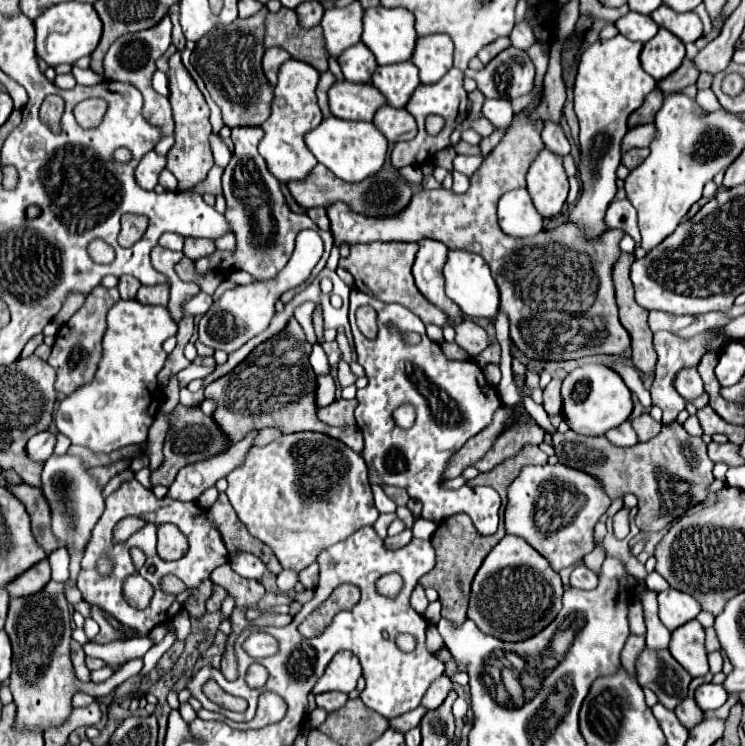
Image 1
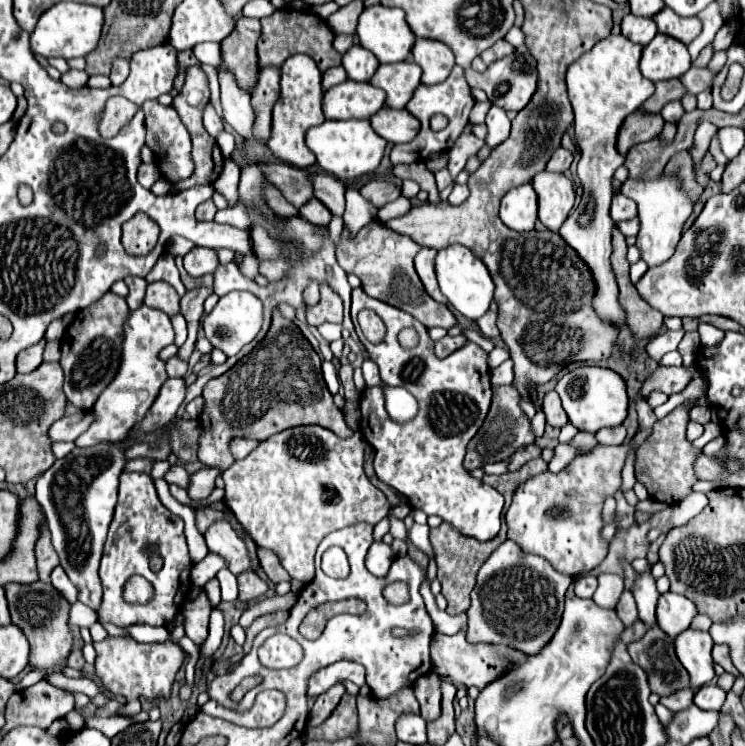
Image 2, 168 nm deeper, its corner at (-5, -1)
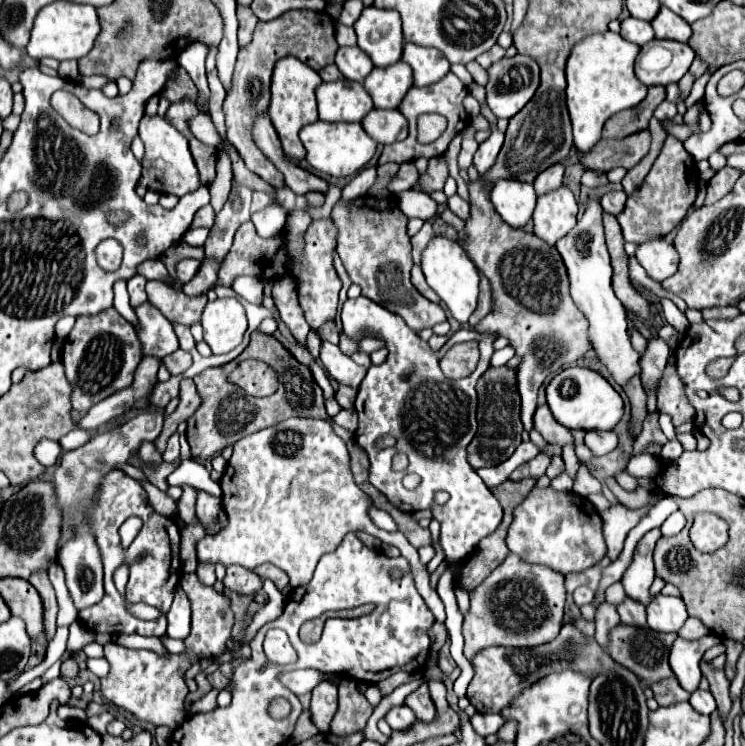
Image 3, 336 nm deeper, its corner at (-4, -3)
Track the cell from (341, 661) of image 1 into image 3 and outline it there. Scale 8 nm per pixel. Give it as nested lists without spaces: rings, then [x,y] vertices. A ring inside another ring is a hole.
[[[292,670],[292,672],[280,674],[280,682],[284,682],[284,686],[288,690],[292,690],[296,696],[302,696],[302,694],[312,692],[312,688],[316,688],[322,682],[322,672],[318,672],[318,670]]]

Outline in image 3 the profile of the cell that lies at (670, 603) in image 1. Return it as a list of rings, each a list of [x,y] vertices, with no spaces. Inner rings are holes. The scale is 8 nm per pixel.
[[[658,594],[646,606],[648,626],[656,632],[678,632],[688,618],[682,598]]]

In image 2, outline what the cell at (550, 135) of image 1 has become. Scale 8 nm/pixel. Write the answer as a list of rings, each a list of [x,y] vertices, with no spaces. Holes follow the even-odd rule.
[[[559,146],[553,152],[553,156],[551,156],[549,164],[547,164],[547,170],[551,170],[551,172],[565,172],[565,170],[569,170],[571,162],[573,162],[573,154],[567,148]]]

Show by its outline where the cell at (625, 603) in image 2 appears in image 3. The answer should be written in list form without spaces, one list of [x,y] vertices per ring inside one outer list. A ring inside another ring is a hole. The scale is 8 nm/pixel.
[[[620,582],[612,584],[612,586],[606,590],[606,600],[612,602],[612,604],[620,604],[624,598],[626,598],[626,592],[624,592],[624,588],[622,588]]]

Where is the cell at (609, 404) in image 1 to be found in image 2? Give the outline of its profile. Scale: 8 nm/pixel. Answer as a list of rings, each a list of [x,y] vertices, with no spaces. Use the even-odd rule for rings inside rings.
[[[579,366],[573,372],[565,374],[557,386],[557,394],[561,396],[563,410],[567,412],[569,420],[573,426],[577,426],[583,432],[597,432],[601,428],[611,428],[611,426],[621,426],[623,420],[627,418],[627,408],[629,408],[629,396],[625,388],[625,380],[601,366]]]

